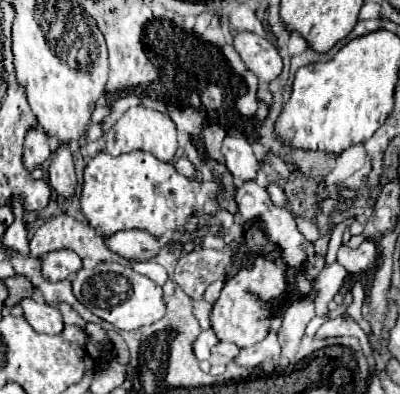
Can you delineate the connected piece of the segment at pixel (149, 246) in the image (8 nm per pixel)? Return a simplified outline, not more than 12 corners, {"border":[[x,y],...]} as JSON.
{"border":[[121,231],[105,245],[129,261],[153,259],[161,241],[147,231]]}

